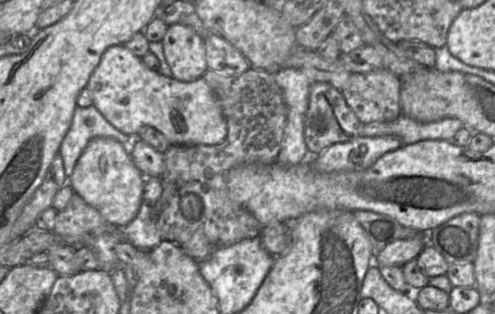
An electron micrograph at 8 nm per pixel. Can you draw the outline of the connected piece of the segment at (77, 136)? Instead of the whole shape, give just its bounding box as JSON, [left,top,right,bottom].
[58,106,136,176]

